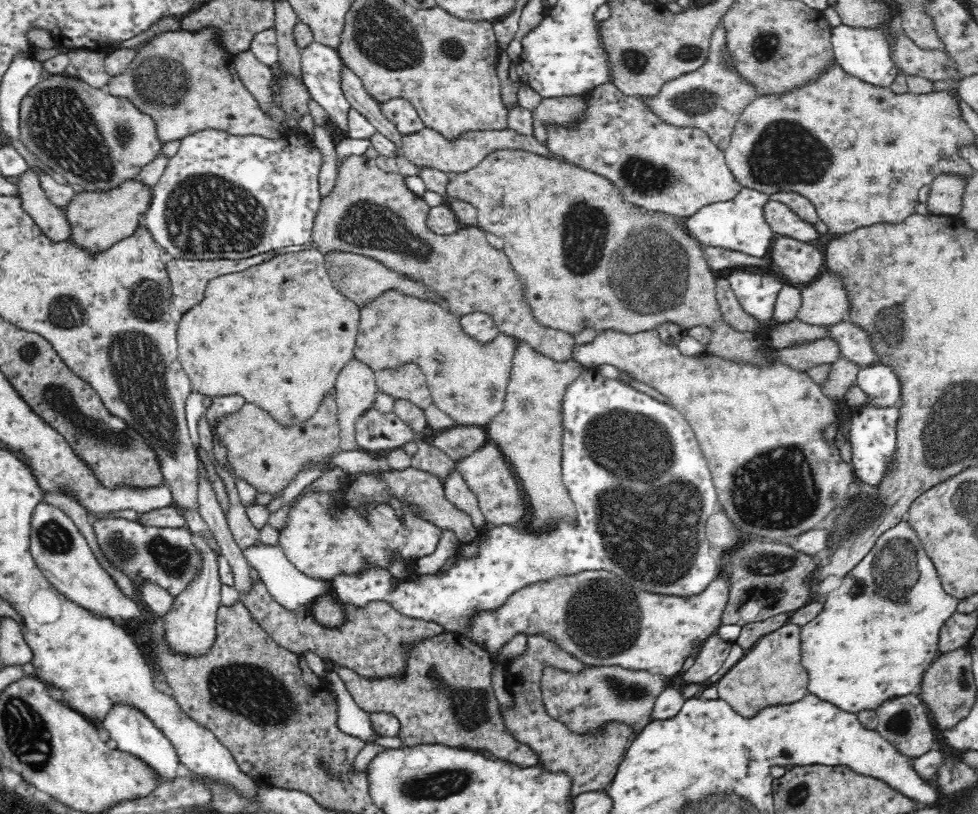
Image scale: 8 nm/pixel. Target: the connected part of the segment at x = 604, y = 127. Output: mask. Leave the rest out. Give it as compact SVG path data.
M614 83L598 85L592 93L580 95L586 102L580 120L574 120L573 127L548 125L545 144L550 152L576 163L580 167L600 173L617 184L622 190L625 202L632 202L649 211L666 213L685 221L700 211L700 208L718 202L730 201L742 190L740 181L734 177L725 161L725 151L710 139L704 129L676 127L658 117L645 98L627 96Z

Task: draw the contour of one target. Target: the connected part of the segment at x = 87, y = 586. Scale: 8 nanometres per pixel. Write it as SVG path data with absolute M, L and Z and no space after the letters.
M46 502L34 508L30 522L30 553L37 567L55 588L71 602L93 614L106 618L130 620L140 615L141 607L126 596L112 579L112 576L96 562L86 538L78 531L76 524L62 510Z

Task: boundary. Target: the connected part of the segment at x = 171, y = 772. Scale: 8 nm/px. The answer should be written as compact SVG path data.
M116 703L103 718L102 726L109 732L110 739L117 742L117 748L130 752L146 761L152 769L157 772L157 776L162 783L174 782L178 777L178 771L182 769L179 756L175 752L171 740L134 704Z

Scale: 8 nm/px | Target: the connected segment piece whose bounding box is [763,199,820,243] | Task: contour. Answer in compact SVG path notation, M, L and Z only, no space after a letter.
M770 199L763 206L763 215L767 225L775 234L794 237L807 243L820 236L814 225L803 222L798 215L795 215L780 201Z

